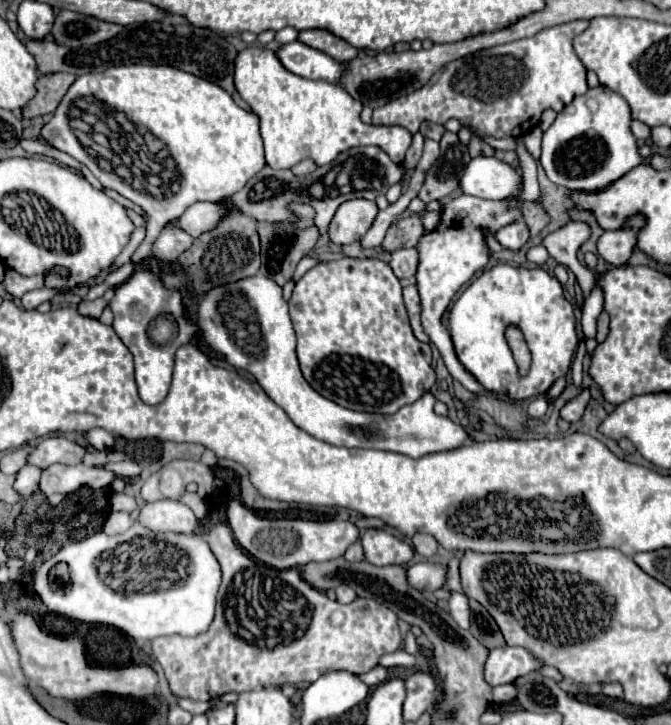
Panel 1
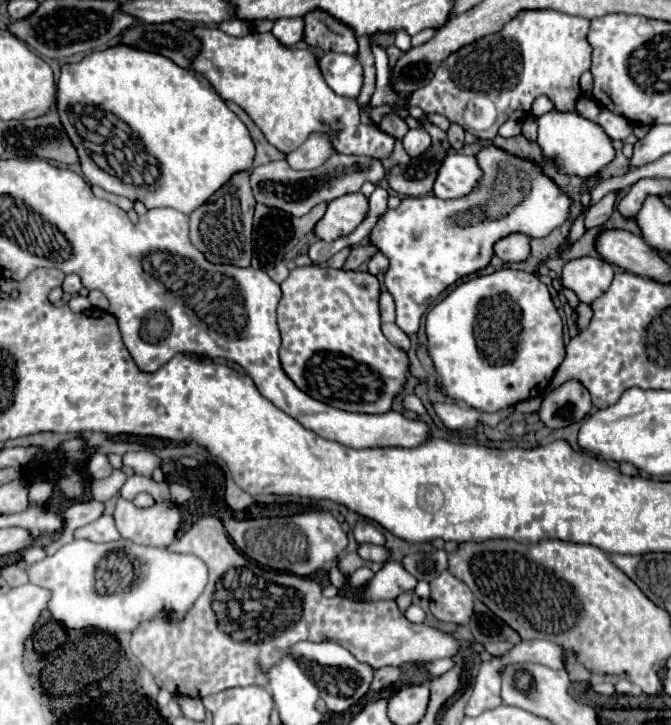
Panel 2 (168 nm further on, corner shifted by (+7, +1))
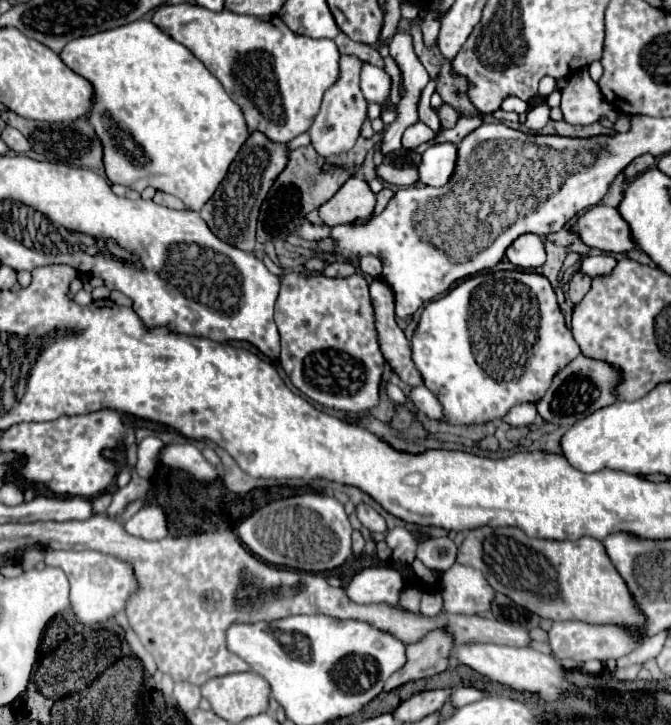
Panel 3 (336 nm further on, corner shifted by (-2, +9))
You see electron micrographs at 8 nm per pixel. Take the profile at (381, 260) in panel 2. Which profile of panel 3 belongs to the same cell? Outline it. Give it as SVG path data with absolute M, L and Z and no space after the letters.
M366 255L366 257L362 257L362 259L358 261L358 269L360 269L360 273L364 273L364 275L380 277L380 273L382 273L382 263L380 263L380 259L374 257L374 255Z

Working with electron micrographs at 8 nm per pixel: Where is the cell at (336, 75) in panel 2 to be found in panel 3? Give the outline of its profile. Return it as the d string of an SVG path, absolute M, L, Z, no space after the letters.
M364 63L360 77L362 77L360 89L362 89L362 93L364 93L364 97L366 97L368 103L386 105L390 101L392 79L390 79L390 75L384 69L374 67L370 63Z

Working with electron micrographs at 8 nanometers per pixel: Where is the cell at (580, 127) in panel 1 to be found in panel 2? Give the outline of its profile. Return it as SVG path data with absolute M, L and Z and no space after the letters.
M549 111L537 119L539 123L539 147L543 151L543 159L551 161L557 171L565 175L577 175L581 179L593 177L599 173L607 163L615 159L615 147L609 139L609 135L597 125L597 121L589 121L587 117L581 117L577 111Z

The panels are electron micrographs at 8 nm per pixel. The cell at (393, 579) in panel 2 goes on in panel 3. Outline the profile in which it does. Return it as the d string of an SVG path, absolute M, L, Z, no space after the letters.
M366 567L352 577L346 587L346 595L350 601L360 605L386 603L394 605L400 597L402 577L392 567Z

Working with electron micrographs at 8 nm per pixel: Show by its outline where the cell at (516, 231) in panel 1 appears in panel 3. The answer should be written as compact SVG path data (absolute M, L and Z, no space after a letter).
M526 233L520 235L506 251L506 257L512 265L520 267L520 269L536 269L540 265L544 265L546 261L546 253L544 253L544 243L538 235Z

